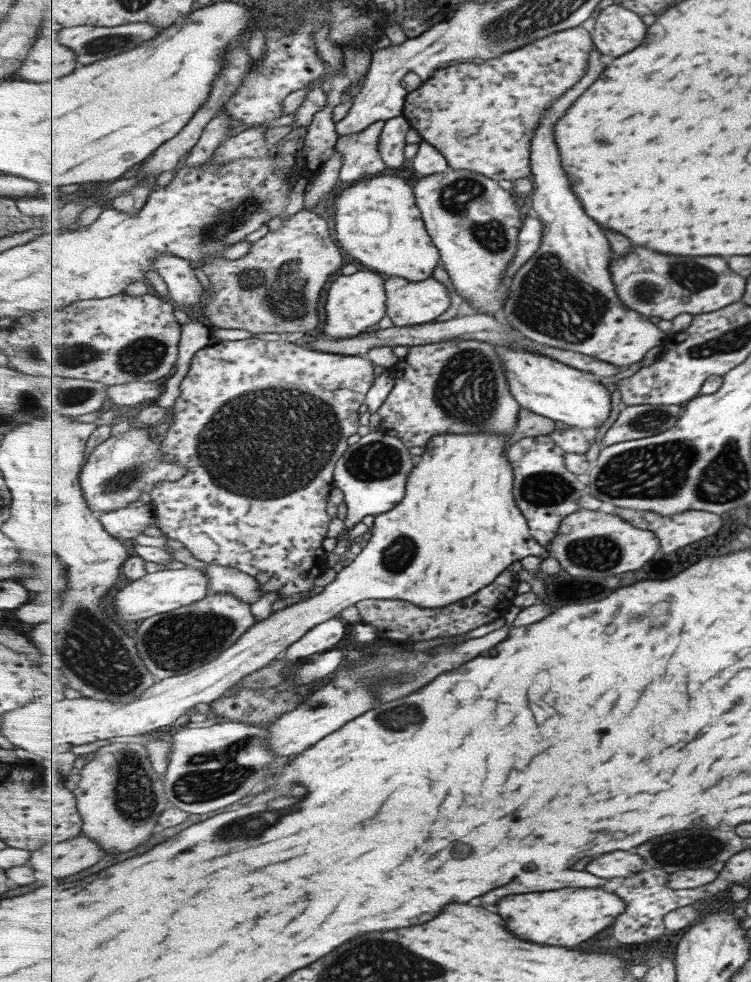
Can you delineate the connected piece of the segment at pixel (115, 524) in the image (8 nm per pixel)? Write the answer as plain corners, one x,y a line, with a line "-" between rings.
151,503
104,513
100,516
100,521
115,538
137,538
151,526
159,529
159,517
153,511

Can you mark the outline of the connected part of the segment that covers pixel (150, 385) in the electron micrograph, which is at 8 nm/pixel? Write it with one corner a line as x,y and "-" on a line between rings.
135,381
127,384
109,386
109,400
119,406
133,406
145,400
158,399
164,391
164,386
157,381

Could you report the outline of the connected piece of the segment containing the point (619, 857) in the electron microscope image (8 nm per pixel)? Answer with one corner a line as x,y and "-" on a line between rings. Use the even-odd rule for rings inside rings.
613,852
605,854
597,860
593,860
587,866
587,872
599,876
599,878
617,878
617,876
629,877
631,872
643,872
645,868
645,858
639,854
629,854
629,852

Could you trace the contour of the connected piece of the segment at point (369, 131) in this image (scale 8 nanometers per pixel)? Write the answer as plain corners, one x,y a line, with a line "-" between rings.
386,121
374,122
364,132
339,137
336,150
343,158
338,178
347,184
367,180
385,170
386,164
379,152
381,133

